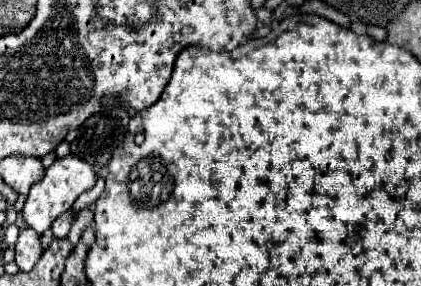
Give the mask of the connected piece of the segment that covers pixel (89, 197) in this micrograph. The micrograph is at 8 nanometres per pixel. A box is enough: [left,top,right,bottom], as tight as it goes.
[73,178,105,216]

